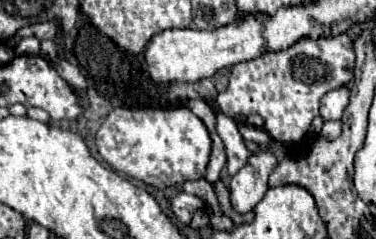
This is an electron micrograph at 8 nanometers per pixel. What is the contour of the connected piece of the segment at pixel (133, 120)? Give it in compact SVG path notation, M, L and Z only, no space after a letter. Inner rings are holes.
M118 106L98 129L96 145L102 159L114 169L160 189L180 185L188 179L202 179L212 141L204 123L188 107L137 109Z

